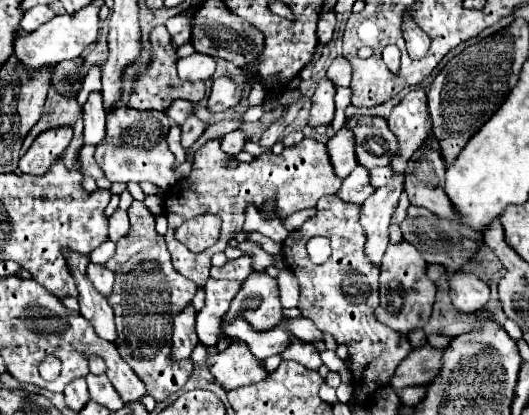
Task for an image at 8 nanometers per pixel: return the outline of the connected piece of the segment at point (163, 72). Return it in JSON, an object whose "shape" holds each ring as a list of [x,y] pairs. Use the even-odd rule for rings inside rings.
{"shape":[[[157,25],[149,33],[149,53],[151,59],[145,65],[145,71],[133,81],[133,93],[129,95],[127,105],[133,109],[157,109],[165,111],[173,99],[187,99],[187,101],[199,101],[205,95],[205,85],[203,81],[183,81],[177,75],[177,55],[175,49],[171,47],[171,35],[167,33],[165,25]]]}

